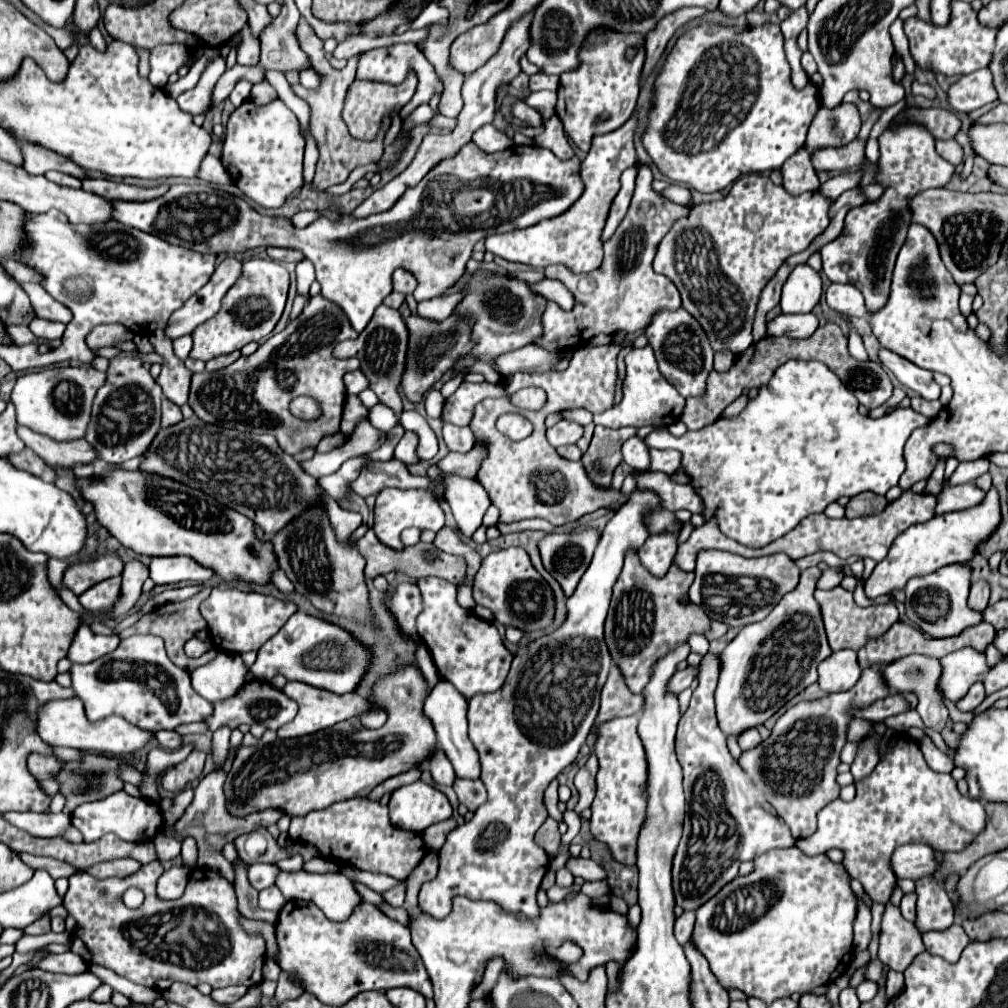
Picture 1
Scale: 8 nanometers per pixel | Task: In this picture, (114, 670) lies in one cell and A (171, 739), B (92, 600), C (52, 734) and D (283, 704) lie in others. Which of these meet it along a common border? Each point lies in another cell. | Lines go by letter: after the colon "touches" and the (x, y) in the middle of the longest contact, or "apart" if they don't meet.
A: touches (163, 729)
B: apart
C: touches (110, 716)
D: touches (211, 711)

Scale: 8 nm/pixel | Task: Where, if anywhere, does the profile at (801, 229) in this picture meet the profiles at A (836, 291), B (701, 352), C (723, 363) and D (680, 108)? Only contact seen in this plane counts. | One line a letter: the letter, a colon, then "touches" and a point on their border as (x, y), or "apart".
A: apart
B: touches (700, 325)
C: touches (726, 349)
D: touches (748, 174)

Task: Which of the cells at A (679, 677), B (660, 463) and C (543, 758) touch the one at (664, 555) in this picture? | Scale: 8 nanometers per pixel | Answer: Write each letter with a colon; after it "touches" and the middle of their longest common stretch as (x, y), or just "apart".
A: apart
B: apart
C: touches (643, 543)

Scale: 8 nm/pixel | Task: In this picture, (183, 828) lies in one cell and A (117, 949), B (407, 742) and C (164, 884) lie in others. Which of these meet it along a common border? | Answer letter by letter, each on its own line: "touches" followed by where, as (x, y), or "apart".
A: touches (214, 870)
B: touches (251, 813)
C: apart

